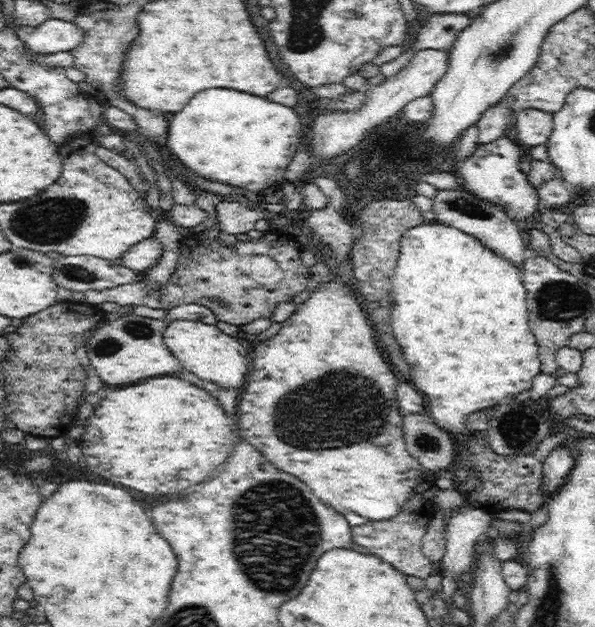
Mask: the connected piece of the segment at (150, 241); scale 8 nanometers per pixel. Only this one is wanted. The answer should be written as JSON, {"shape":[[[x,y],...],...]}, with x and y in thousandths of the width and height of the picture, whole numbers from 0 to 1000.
{"shape":[[[259,372],[210,400],[205,413],[210,424],[234,434],[264,423],[272,407],[274,389],[264,380],[264,373]]]}

